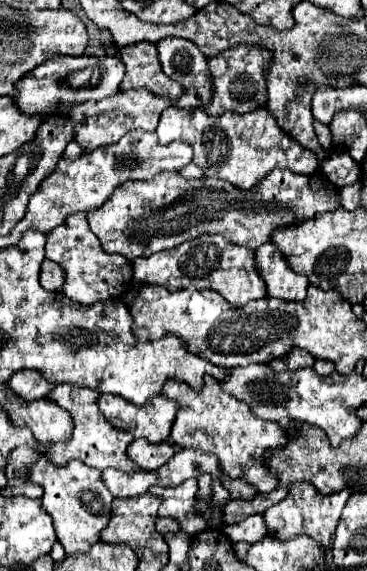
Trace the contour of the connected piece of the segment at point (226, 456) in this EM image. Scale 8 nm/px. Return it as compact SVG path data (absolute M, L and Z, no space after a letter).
M207 374L203 380L205 384L199 392L191 390L191 386L179 380L167 380L163 384L161 394L167 398L173 398L179 404L175 424L171 428L171 440L179 448L195 448L195 450L215 454L223 470L231 478L243 476L245 480L253 480L253 486L257 486L259 492L275 490L279 480L271 476L267 468L263 468L261 456L267 448L287 444L287 436L283 434L277 422L255 418L245 402L239 402L233 396L225 394L213 376Z

